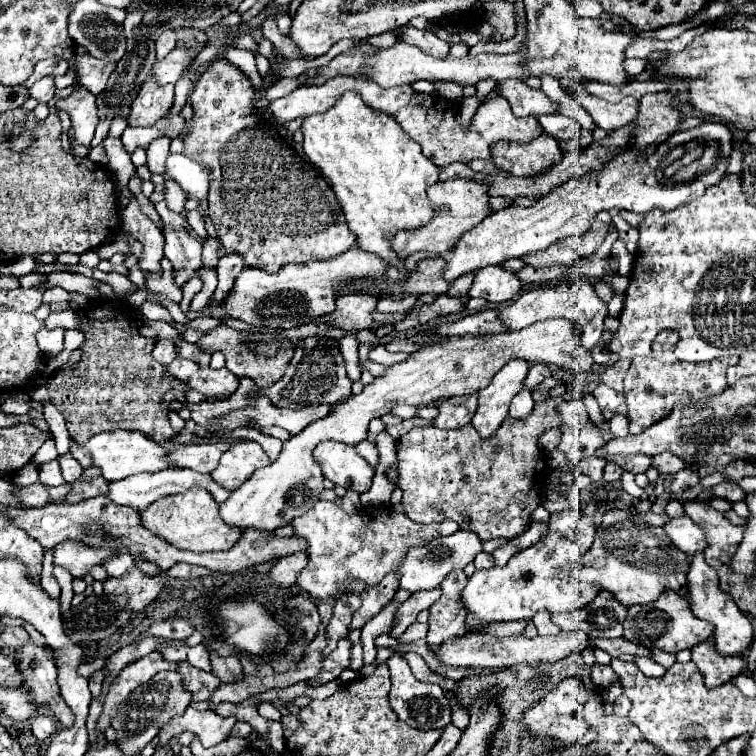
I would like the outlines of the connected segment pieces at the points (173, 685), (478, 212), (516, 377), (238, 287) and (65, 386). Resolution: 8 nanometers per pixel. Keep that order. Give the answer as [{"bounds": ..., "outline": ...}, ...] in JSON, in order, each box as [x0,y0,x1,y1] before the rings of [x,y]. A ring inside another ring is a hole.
[{"bounds":[111,670,189,754],"outline":[[[175,670],[159,672],[147,684],[135,688],[131,692],[131,698],[127,698],[123,706],[119,706],[115,718],[111,720],[111,726],[117,732],[115,744],[123,750],[123,754],[141,754],[141,750],[175,714],[183,714],[183,710],[189,706],[189,692],[183,688],[181,680],[181,674]]]},{"bounds":[393,180,493,258],"outline":[[[451,180],[451,182],[439,182],[439,184],[433,184],[429,190],[427,190],[427,196],[433,204],[441,206],[449,206],[449,212],[447,214],[439,214],[435,216],[427,226],[423,228],[417,228],[417,230],[411,230],[411,232],[397,232],[393,236],[393,248],[395,252],[401,256],[401,258],[407,258],[409,254],[413,252],[433,252],[433,254],[445,254],[449,250],[453,250],[459,242],[459,238],[475,228],[479,222],[483,222],[483,218],[491,216],[493,210],[489,206],[489,194],[487,194],[489,186],[483,186],[481,182],[475,182],[475,180]]]},{"bounds":[471,360,529,438],"outline":[[[511,360],[499,370],[485,390],[479,390],[479,406],[471,420],[475,430],[489,438],[507,418],[511,400],[523,390],[529,364],[525,360]]]},{"bounds":[203,248,387,330],"outline":[[[351,248],[339,258],[325,260],[325,262],[307,262],[307,264],[287,264],[277,274],[267,274],[257,268],[247,268],[237,276],[233,292],[225,298],[223,306],[209,304],[203,314],[213,316],[217,320],[225,320],[225,316],[243,320],[253,326],[269,326],[277,330],[297,328],[309,324],[311,320],[331,314],[333,312],[333,298],[335,290],[345,282],[357,278],[371,278],[379,280],[385,276],[387,264],[361,248]]]},{"bounds":[47,298,181,444],"outline":[[[93,298],[85,308],[79,308],[77,320],[87,342],[81,346],[81,358],[77,364],[55,372],[47,382],[49,400],[63,414],[71,438],[83,444],[95,434],[119,428],[139,430],[155,442],[167,442],[171,436],[181,434],[181,430],[175,428],[171,432],[169,410],[163,408],[173,378],[167,378],[163,364],[151,356],[155,340],[139,332],[139,326],[145,324],[141,312],[125,300],[107,302],[105,298]],[[107,350],[111,350],[111,354],[107,354]]]}]

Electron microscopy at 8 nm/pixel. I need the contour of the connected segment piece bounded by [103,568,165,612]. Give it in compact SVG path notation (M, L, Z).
M137 568L125 572L119 578L107 578L103 582L105 592L107 594L129 594L129 602L127 602L127 610L143 610L145 606L149 606L165 588L165 582L161 580L161 576L149 578L145 574L141 574Z

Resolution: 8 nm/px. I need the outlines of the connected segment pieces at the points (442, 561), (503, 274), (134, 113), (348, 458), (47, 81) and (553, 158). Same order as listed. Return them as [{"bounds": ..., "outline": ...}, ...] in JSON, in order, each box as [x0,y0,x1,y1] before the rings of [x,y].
[{"bounds":[399,530,483,592],"outline":[[[457,530],[455,534],[447,536],[447,538],[437,538],[433,542],[429,542],[427,546],[421,548],[411,548],[403,560],[403,564],[399,566],[399,574],[401,574],[401,588],[411,590],[411,592],[419,592],[419,590],[433,590],[437,588],[443,578],[455,570],[455,568],[465,568],[469,562],[473,562],[473,558],[483,550],[483,542],[479,540],[479,536],[475,532],[463,532]]]},{"bounds":[469,266,521,302],"outline":[[[485,266],[477,270],[469,296],[485,298],[489,302],[509,302],[521,290],[521,280],[501,266]]]},{"bounds":[129,78,173,126],"outline":[[[149,78],[131,104],[129,126],[153,126],[169,112],[173,102],[173,88],[161,88],[153,78]]]},{"bounds":[313,442,375,494],"outline":[[[323,442],[313,452],[315,460],[323,468],[323,476],[333,484],[359,494],[371,488],[371,478],[375,470],[357,454],[353,446],[341,442]]]},{"bounds":[29,76,55,102],"outline":[[[45,76],[45,78],[41,78],[39,82],[35,82],[31,88],[29,88],[29,92],[31,92],[31,96],[33,98],[37,98],[39,102],[49,102],[53,96],[55,96],[55,80],[53,80],[53,76]]]},{"bounds":[491,134,563,178],"outline":[[[541,134],[529,144],[499,142],[491,150],[491,154],[491,160],[499,170],[507,170],[521,178],[525,178],[527,174],[539,174],[539,170],[555,166],[563,158],[557,140],[547,134]]]}]

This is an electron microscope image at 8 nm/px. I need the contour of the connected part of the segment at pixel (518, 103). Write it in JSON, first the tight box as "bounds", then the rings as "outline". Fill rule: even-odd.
{"bounds":[499,80,559,116],"outline":[[[503,80],[499,94],[509,100],[515,116],[541,116],[559,110],[559,104],[549,100],[543,90],[533,90],[523,80]]]}

